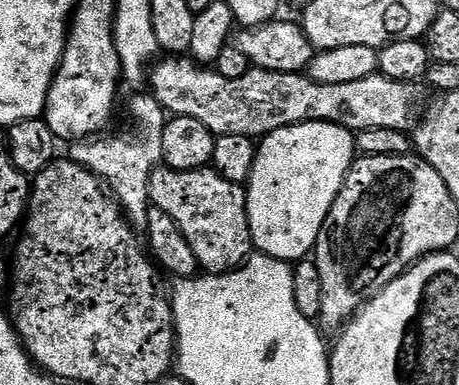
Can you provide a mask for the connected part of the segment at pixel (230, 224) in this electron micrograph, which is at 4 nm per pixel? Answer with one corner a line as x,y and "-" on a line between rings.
166,166
155,168
149,178
149,194
150,203
177,222
204,273
232,272
252,255
246,187
229,182
214,167
184,172

